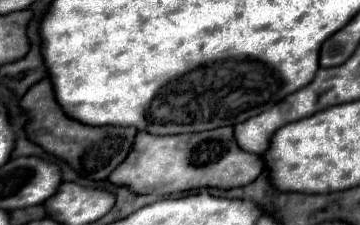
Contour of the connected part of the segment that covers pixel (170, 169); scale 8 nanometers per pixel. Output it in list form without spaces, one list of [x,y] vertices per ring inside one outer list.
[[[220,127],[204,133],[190,135],[166,135],[154,137],[150,133],[138,133],[134,147],[126,161],[122,161],[110,175],[112,185],[124,185],[136,195],[156,193],[170,195],[200,187],[244,187],[252,183],[262,173],[262,159],[258,155],[246,153],[238,147],[232,127]]]

